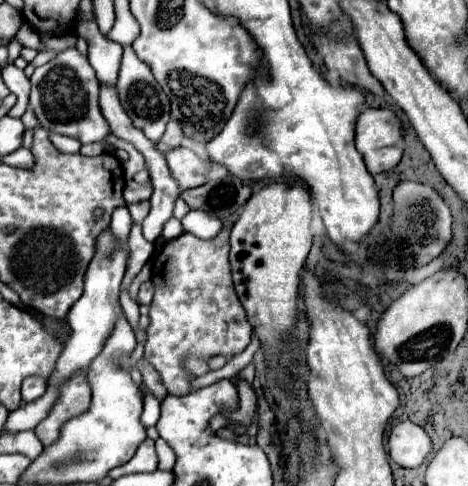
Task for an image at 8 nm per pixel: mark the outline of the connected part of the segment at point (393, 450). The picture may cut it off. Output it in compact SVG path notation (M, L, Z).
M400 422L388 436L388 450L396 464L418 468L432 452L432 440L426 430L414 422Z

